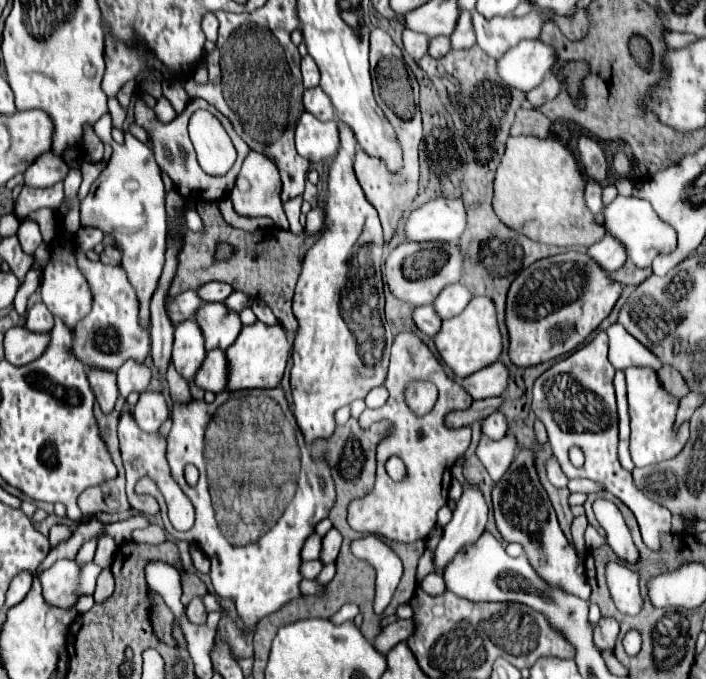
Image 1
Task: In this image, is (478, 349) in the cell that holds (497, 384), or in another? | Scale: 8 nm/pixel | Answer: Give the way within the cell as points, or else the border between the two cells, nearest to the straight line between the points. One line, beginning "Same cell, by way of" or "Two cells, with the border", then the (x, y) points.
Two cells, with the border (461, 380), (499, 361)

